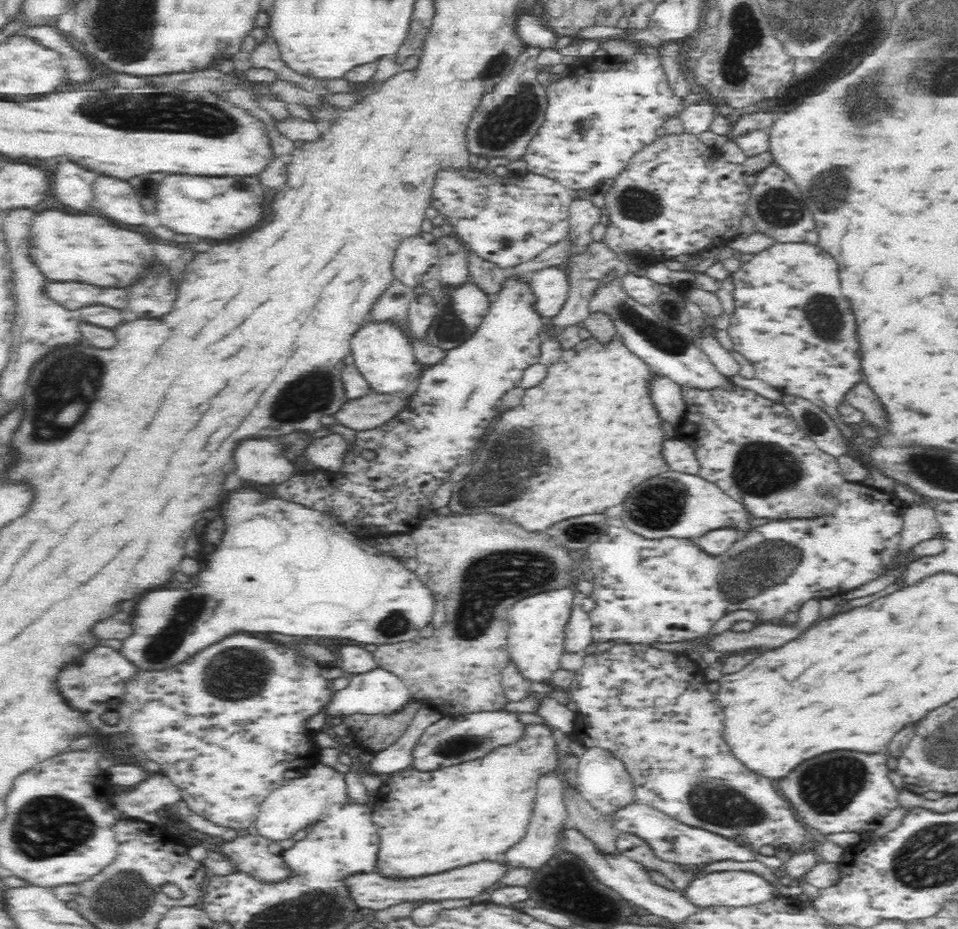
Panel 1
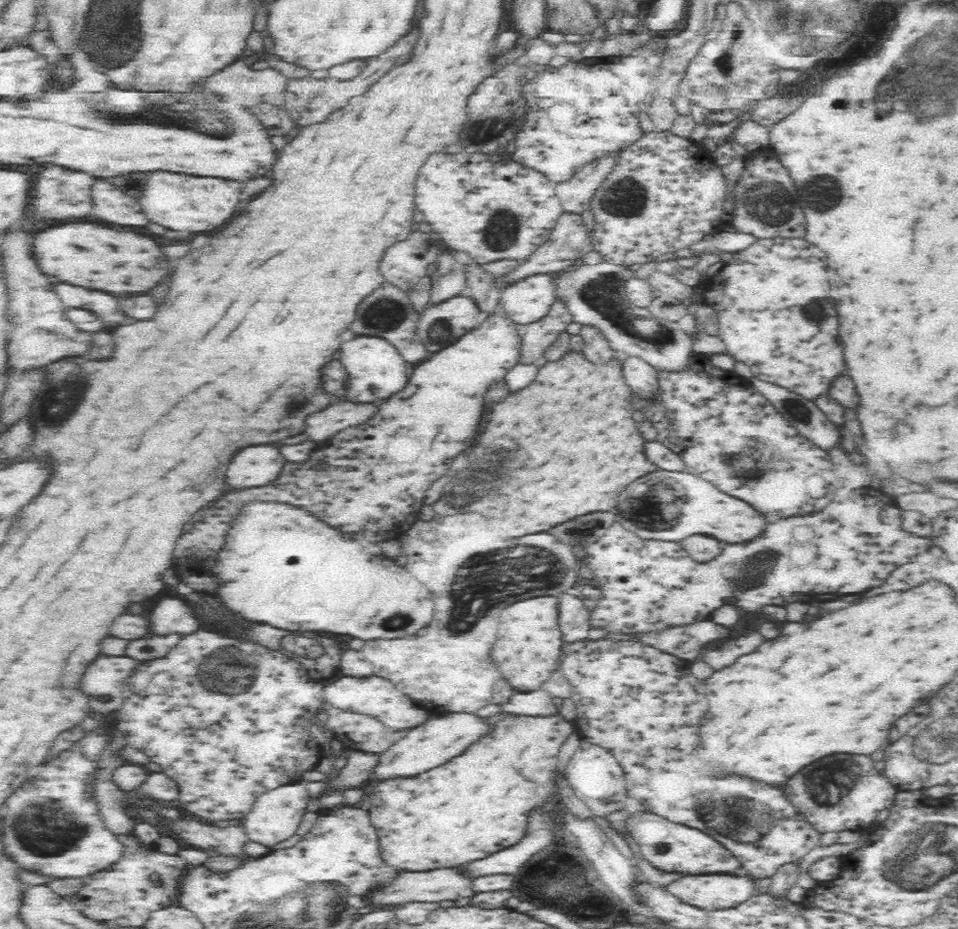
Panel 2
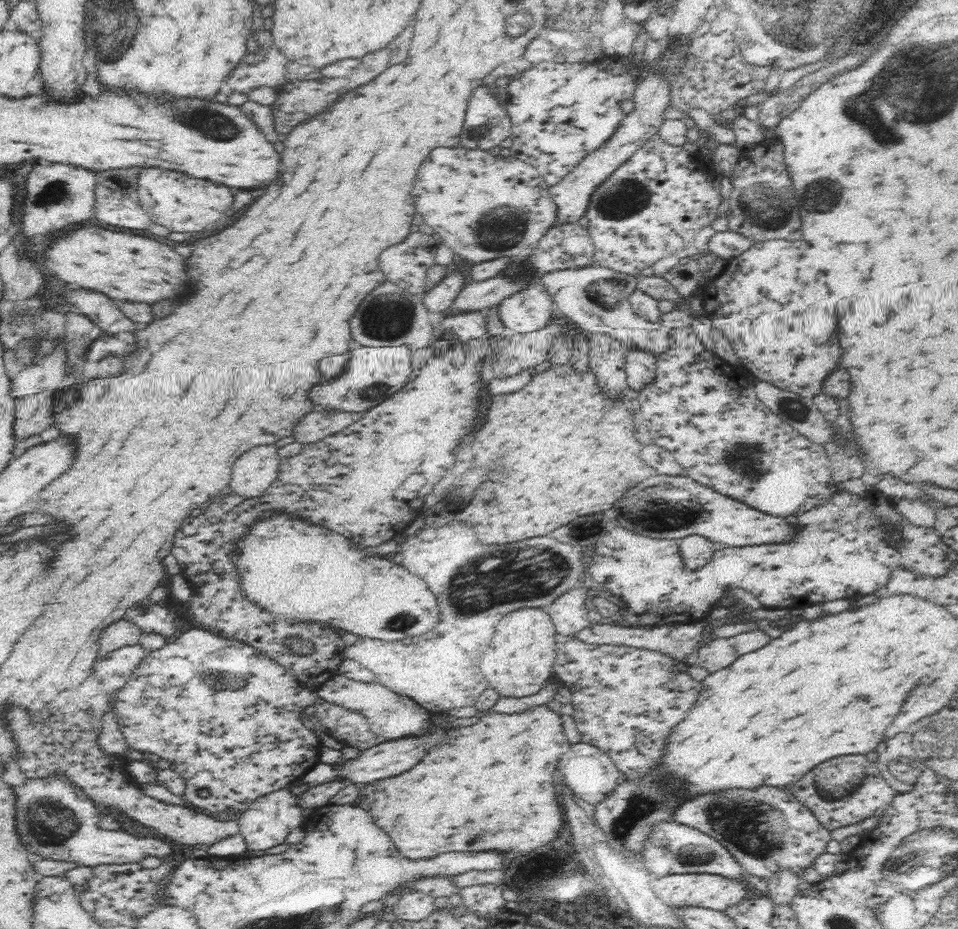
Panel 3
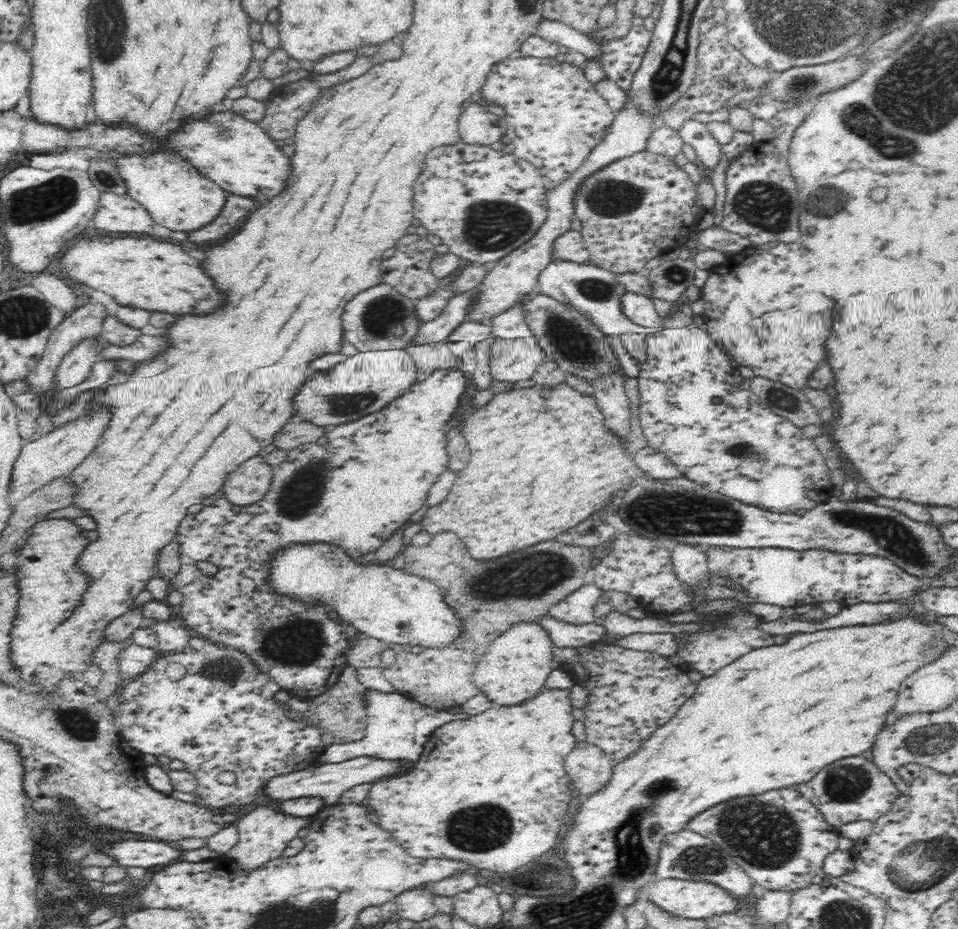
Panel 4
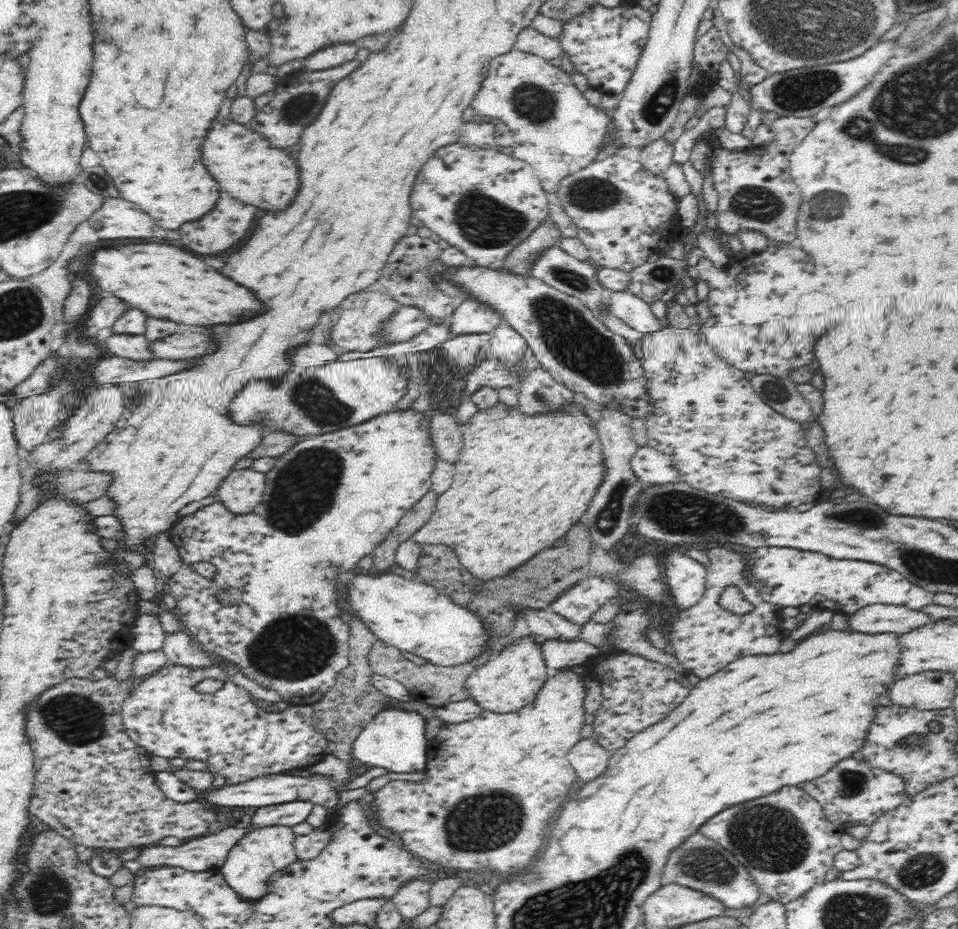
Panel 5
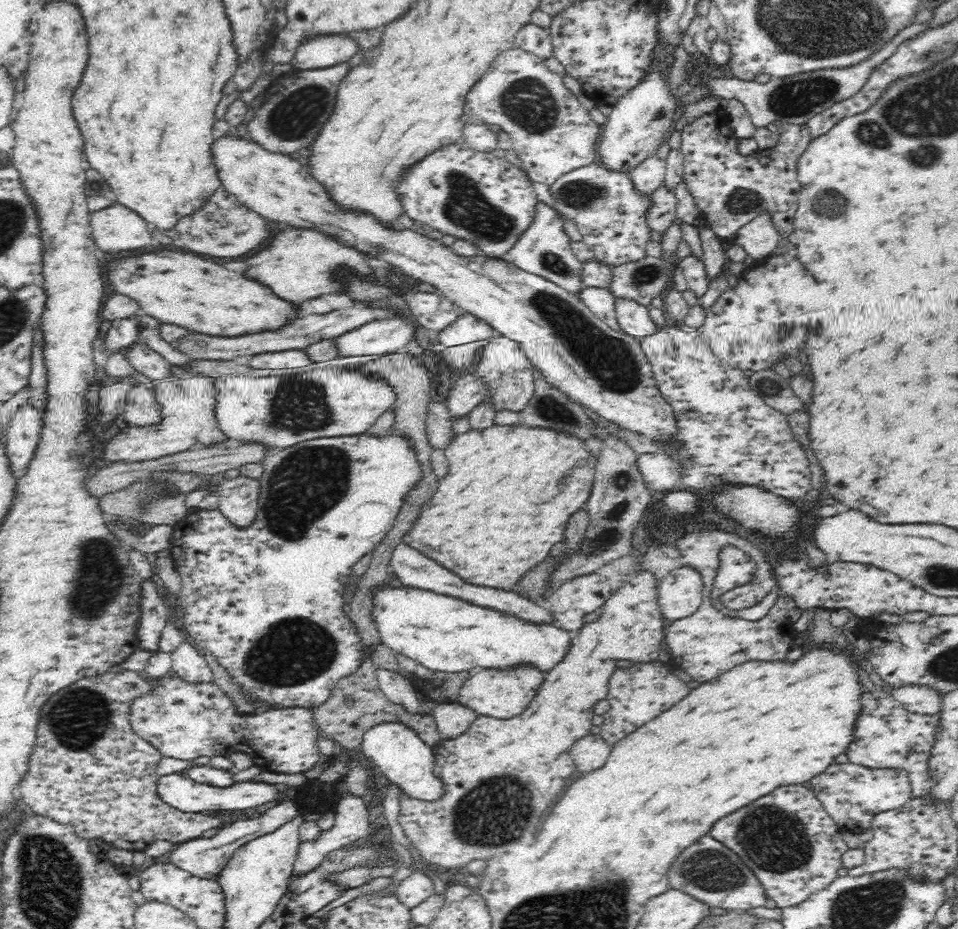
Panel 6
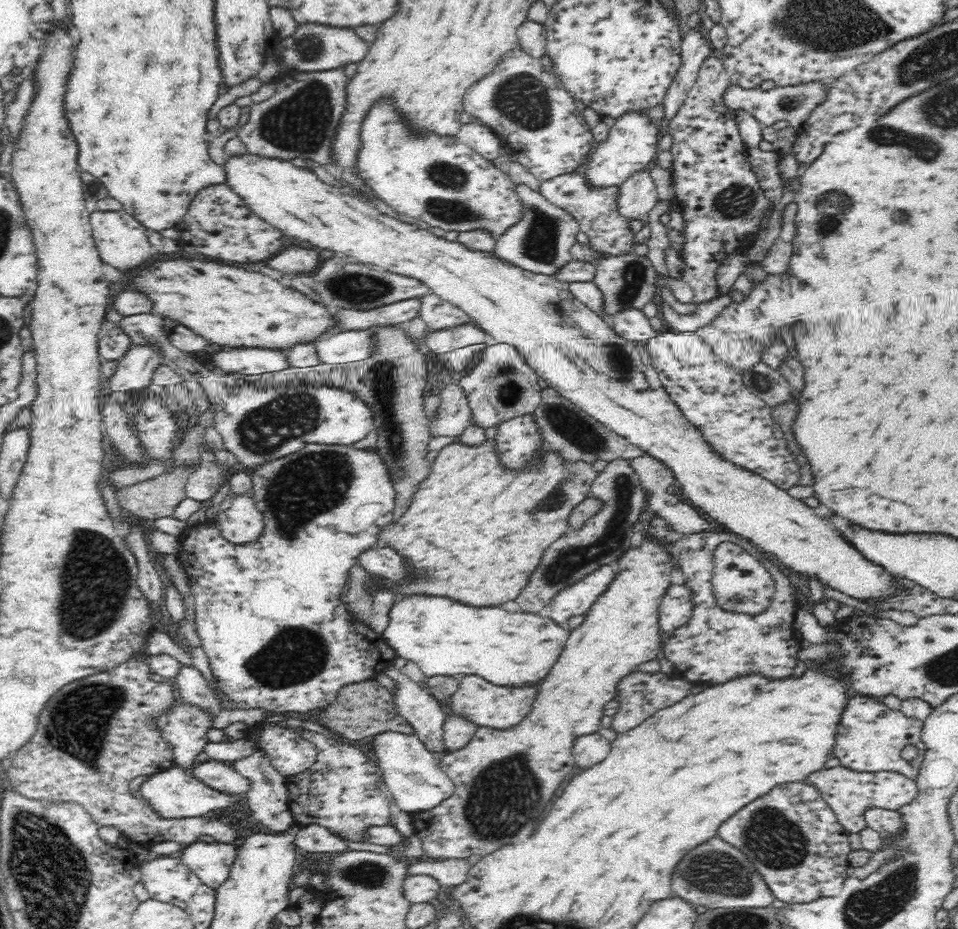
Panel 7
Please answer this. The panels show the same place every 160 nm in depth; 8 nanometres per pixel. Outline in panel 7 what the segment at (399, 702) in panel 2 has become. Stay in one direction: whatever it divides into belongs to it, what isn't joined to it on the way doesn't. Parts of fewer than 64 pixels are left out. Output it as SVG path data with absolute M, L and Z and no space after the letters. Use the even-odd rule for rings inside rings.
M387 731L373 736L371 751L378 758L377 767L382 783L389 796L396 801L399 809L412 817L433 809L455 792L455 785L446 776L434 756L416 734Z

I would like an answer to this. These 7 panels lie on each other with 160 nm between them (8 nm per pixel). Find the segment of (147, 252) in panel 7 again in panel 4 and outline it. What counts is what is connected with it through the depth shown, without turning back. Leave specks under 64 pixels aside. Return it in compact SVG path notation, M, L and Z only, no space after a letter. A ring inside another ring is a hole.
M102 192L99 210L94 215L94 226L106 232L136 232L148 234L152 232L154 220L150 214L134 202L130 196L116 196Z

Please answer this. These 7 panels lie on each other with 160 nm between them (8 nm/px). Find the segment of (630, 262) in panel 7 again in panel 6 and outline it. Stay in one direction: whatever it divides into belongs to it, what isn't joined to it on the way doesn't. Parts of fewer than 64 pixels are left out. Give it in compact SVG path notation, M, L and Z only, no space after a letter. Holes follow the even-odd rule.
M645 256L636 262L611 267L613 281L609 290L614 297L629 298L649 307L656 296L672 286L672 270L666 260Z

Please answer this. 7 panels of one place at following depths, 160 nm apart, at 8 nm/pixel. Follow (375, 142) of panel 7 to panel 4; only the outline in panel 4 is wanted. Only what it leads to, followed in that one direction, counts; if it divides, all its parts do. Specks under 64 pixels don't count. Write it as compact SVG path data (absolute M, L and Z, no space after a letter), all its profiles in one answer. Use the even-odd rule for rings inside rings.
M456 144L436 148L426 156L422 174L414 184L414 216L434 236L442 239L442 244L450 249L450 253L486 265L487 262L504 258L532 240L548 216L548 187L538 169L528 164L527 160L520 160L514 153L496 152L488 146L462 146L464 152L460 152L460 144Z

